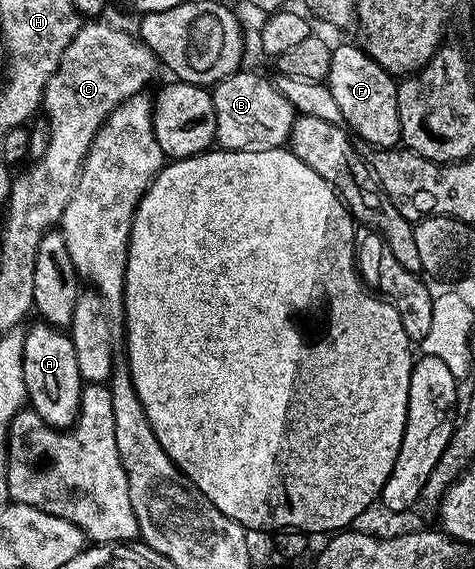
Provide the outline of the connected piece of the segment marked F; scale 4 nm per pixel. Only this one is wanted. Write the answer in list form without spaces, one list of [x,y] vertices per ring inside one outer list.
[[[357,43],[342,44],[331,51],[325,83],[332,98],[336,98],[336,106],[340,106],[340,114],[344,114],[346,128],[354,136],[364,138],[375,148],[393,148],[401,141],[395,77],[383,70]]]

